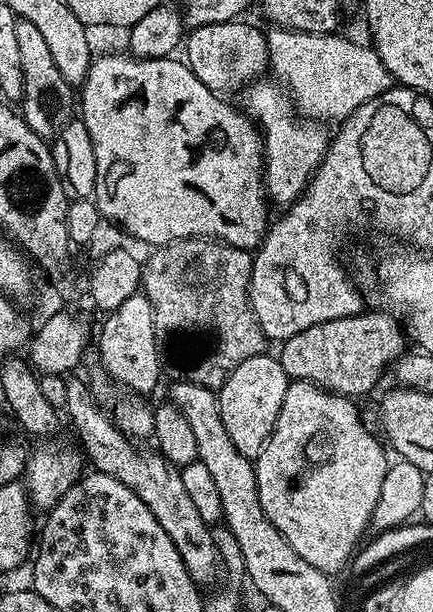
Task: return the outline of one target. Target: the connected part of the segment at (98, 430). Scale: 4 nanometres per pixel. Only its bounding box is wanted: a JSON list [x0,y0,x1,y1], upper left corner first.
[64,379,220,586]

